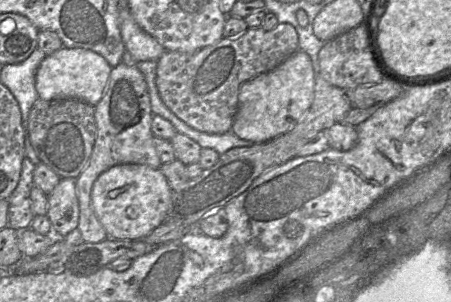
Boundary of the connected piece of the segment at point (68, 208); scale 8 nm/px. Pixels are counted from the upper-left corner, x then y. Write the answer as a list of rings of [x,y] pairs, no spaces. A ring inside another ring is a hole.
[[[60,179],[47,197],[47,216],[52,224],[52,235],[66,237],[78,227],[79,222],[76,179]]]

